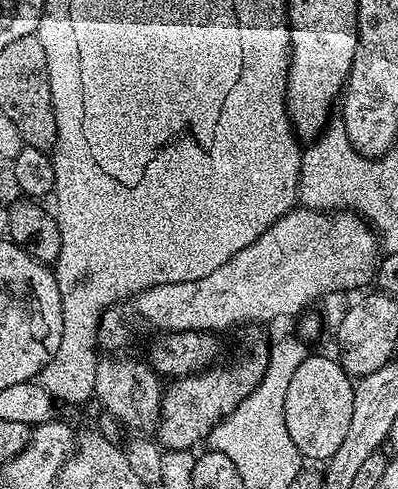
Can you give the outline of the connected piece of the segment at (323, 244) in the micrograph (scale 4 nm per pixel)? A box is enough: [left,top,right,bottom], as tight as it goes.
[133,207,381,333]

